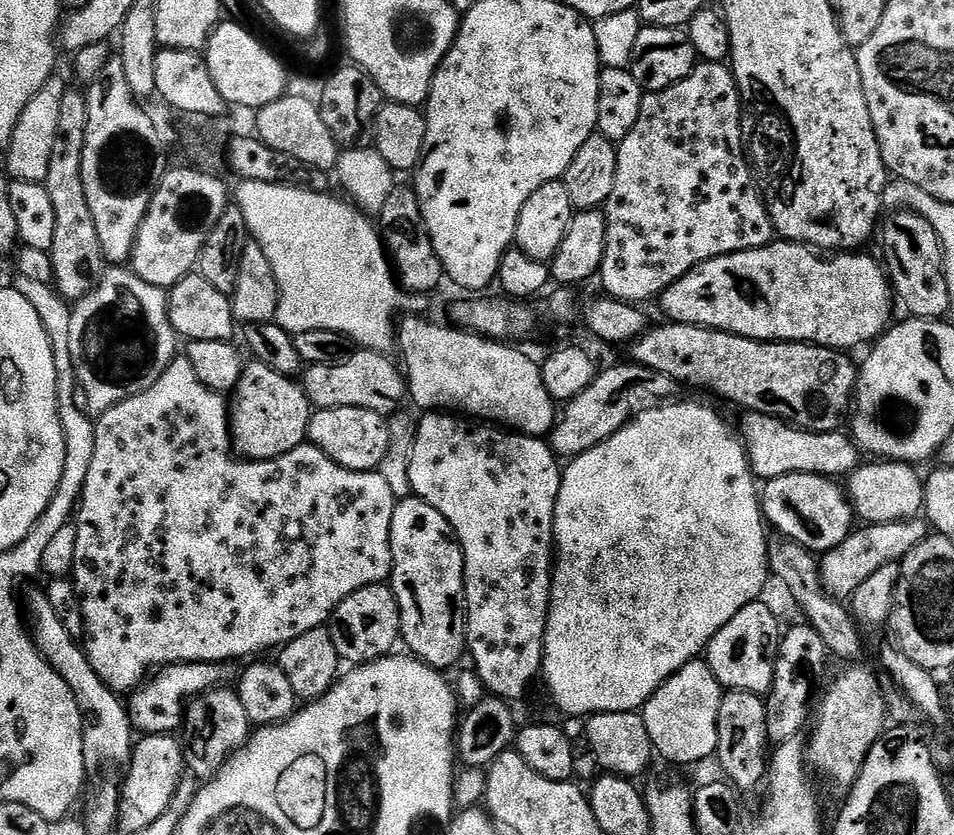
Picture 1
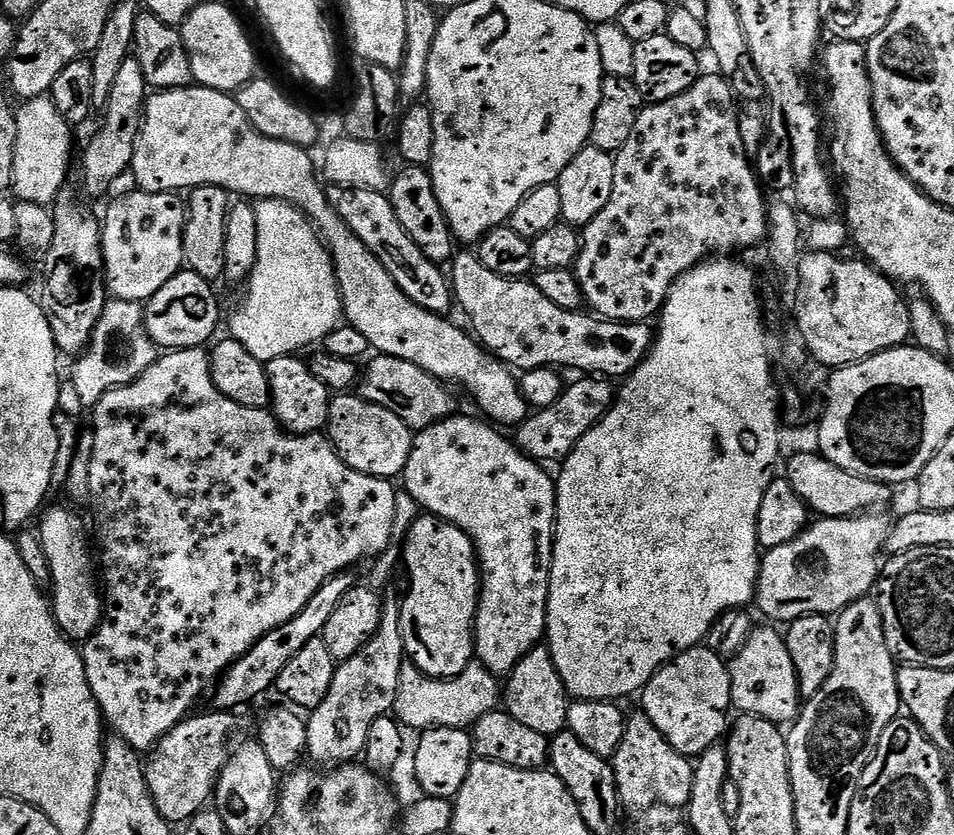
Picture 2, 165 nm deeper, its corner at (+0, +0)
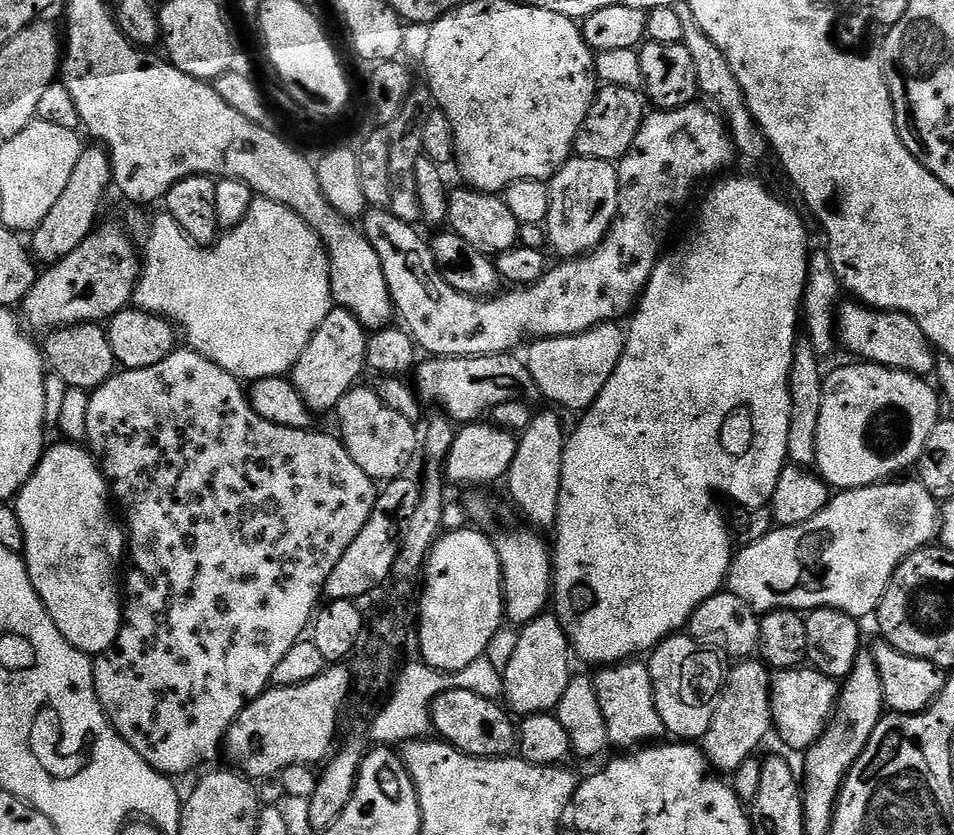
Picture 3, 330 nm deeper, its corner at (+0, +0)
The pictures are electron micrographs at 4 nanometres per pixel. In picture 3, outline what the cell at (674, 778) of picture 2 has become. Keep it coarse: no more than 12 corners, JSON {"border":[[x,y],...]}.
{"border":[[647,663],[595,673],[608,743],[651,745],[666,729]]}

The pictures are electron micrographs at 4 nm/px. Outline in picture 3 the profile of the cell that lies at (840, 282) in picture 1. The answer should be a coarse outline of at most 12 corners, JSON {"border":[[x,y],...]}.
{"border":[[838,308],[849,357],[925,378],[937,349],[914,318]]}

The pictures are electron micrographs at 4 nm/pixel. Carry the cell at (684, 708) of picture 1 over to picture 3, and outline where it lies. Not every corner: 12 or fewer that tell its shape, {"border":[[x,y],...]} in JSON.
{"border":[[688,634],[652,649],[656,709],[703,741],[726,683],[720,652]]}

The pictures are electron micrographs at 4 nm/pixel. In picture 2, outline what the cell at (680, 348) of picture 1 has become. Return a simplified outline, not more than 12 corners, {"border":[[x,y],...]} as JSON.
{"border":[[450,261],[455,303],[513,370],[626,378],[651,323],[562,310],[531,279]]}

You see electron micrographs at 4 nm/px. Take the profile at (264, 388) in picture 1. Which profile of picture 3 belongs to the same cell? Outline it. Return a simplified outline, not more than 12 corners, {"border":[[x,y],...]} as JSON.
{"border":[[333,307],[290,373],[331,413],[366,372],[369,333]]}

